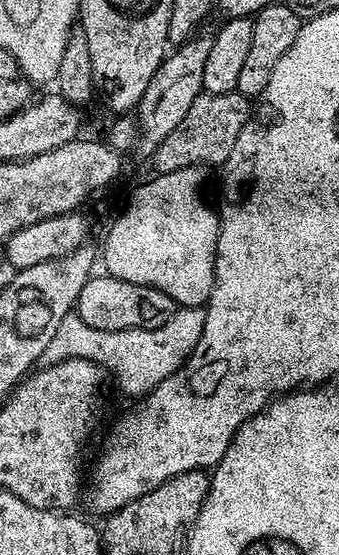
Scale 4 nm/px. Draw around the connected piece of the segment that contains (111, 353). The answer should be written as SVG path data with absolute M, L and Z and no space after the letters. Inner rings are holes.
M183 306L177 309L175 316L171 316L171 320L167 320L167 324L163 324L163 328L111 332L83 324L81 317L74 312L65 317L55 336L51 336L44 361L52 364L68 358L91 360L108 372L112 381L114 378L121 385L123 393L130 394L133 400L137 400L151 393L159 383L167 380L167 376L185 364L195 344L199 344L199 336L203 336L204 323L205 312L202 307Z

